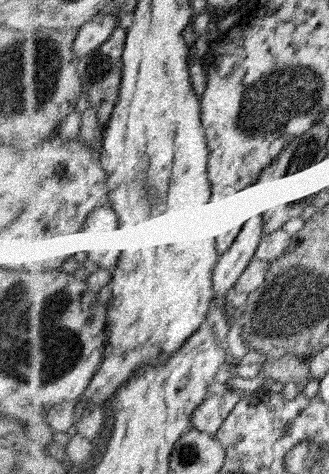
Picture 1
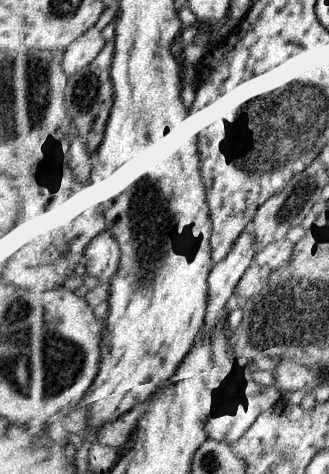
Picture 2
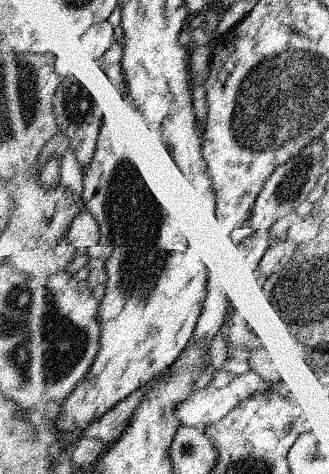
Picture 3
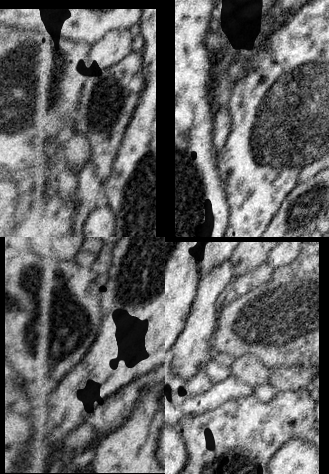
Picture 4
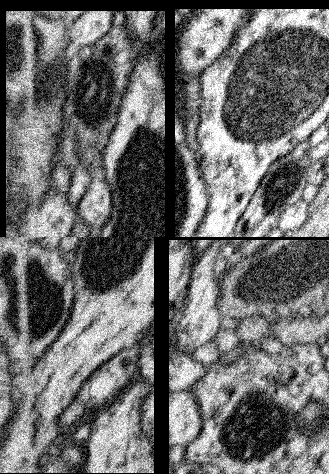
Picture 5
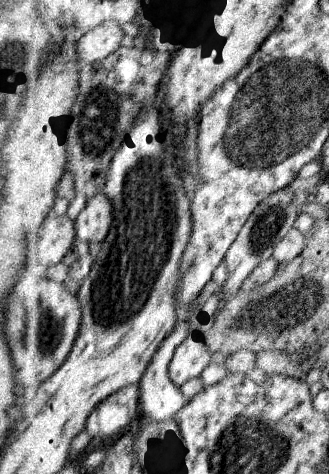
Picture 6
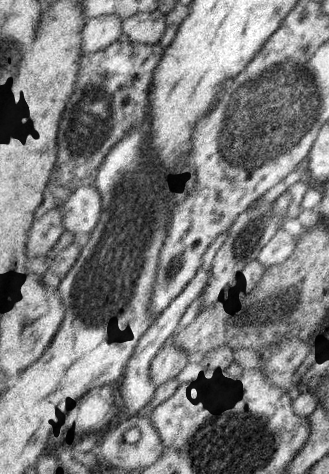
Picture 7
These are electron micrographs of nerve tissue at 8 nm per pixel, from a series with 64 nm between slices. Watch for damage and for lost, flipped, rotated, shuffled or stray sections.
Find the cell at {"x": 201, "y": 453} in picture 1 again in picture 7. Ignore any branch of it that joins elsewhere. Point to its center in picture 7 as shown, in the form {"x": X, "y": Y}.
{"x": 113, "y": 451}

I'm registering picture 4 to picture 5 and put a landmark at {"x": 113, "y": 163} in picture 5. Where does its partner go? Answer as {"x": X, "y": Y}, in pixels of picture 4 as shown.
{"x": 118, "y": 188}

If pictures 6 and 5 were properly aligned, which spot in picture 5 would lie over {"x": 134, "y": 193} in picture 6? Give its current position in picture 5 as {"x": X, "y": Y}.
{"x": 134, "y": 173}

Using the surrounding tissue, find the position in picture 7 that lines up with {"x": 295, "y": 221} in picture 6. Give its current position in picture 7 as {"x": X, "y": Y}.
{"x": 284, "y": 222}

